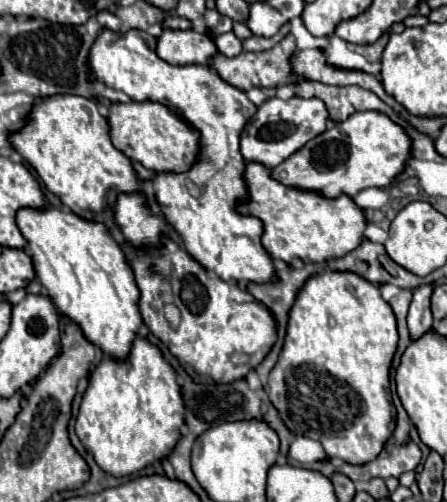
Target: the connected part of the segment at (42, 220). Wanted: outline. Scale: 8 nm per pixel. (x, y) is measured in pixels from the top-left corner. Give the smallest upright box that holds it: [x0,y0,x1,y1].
[16,207,142,361]

